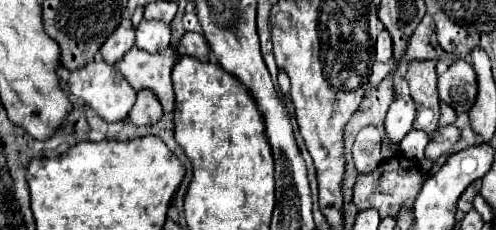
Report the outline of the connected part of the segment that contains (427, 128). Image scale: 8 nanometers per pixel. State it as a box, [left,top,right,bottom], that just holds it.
[407,60,439,134]

